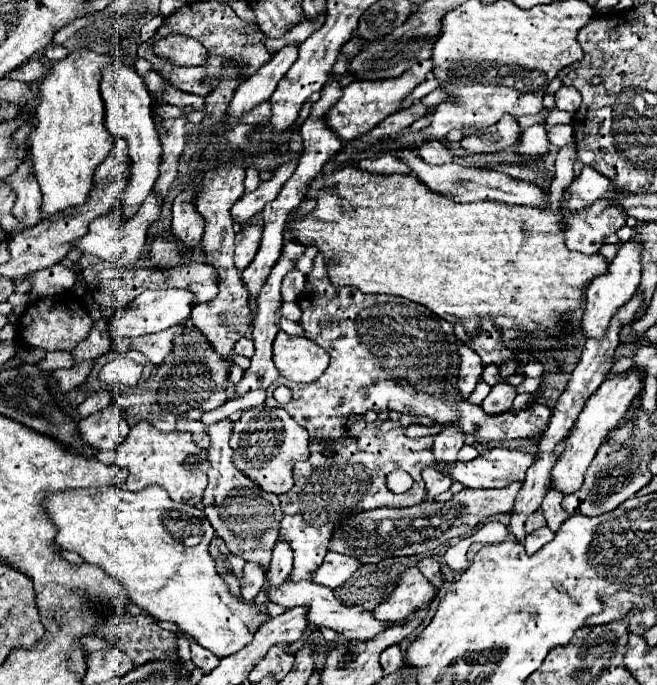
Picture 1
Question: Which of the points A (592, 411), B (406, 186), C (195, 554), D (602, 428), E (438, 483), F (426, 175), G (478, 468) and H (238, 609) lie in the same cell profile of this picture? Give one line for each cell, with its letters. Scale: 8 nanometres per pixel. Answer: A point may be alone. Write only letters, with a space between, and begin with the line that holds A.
A D
B
C H
E
F
G

